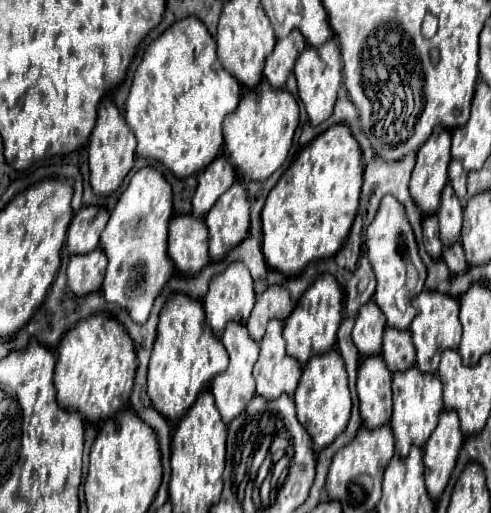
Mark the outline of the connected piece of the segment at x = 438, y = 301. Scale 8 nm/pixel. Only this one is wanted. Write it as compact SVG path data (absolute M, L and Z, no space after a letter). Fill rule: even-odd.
M425 288L421 294L413 298L413 306L417 308L417 314L409 330L413 334L413 344L417 348L417 368L421 372L437 372L441 350L459 346L459 338L461 338L461 326L457 318L459 302L449 294L441 294Z

